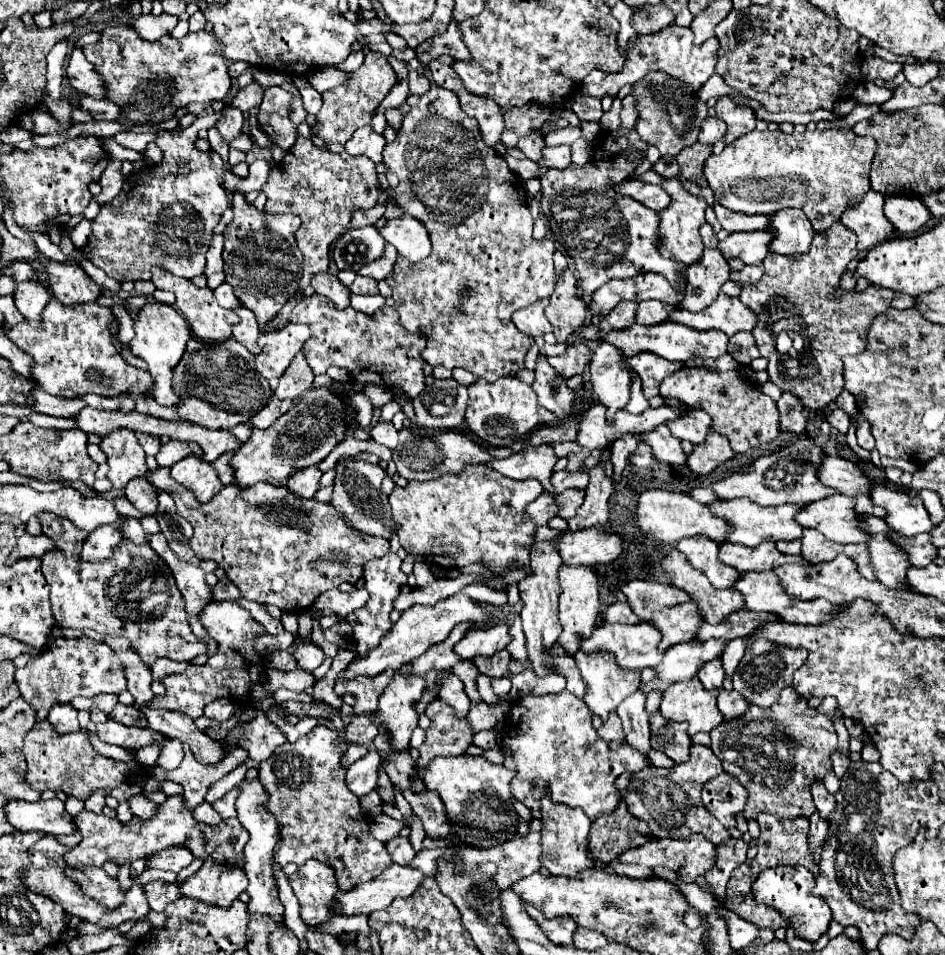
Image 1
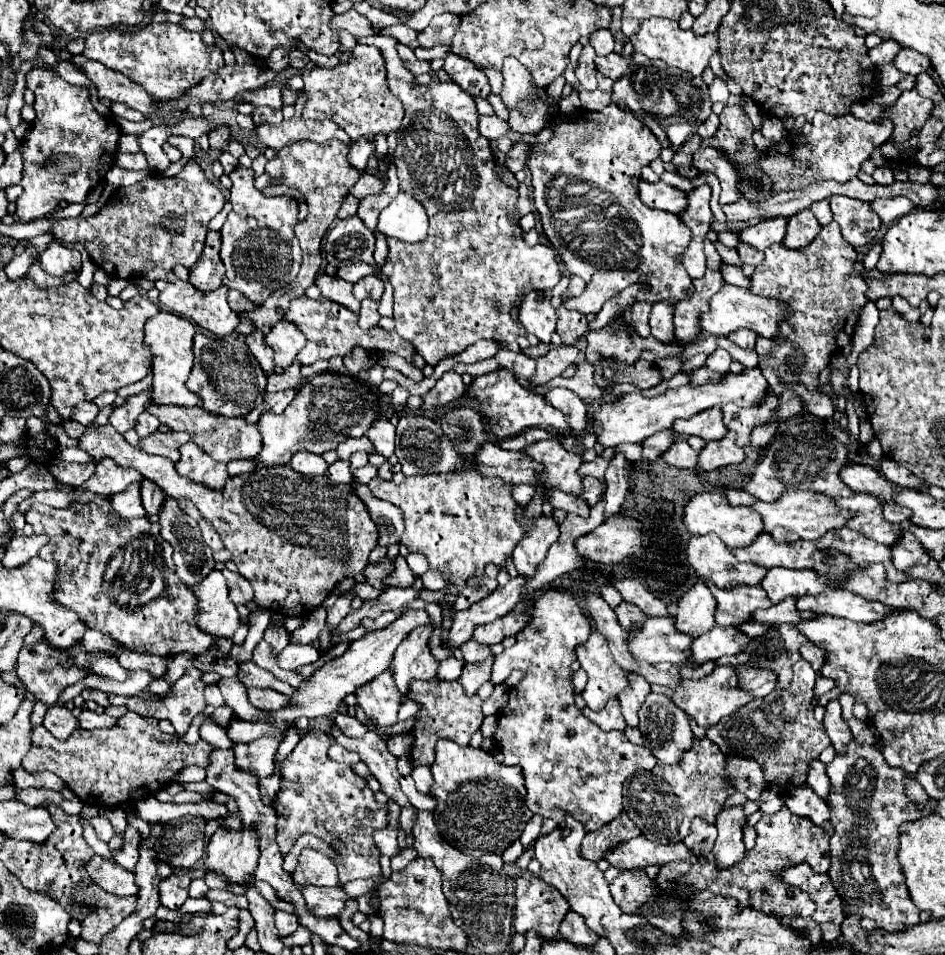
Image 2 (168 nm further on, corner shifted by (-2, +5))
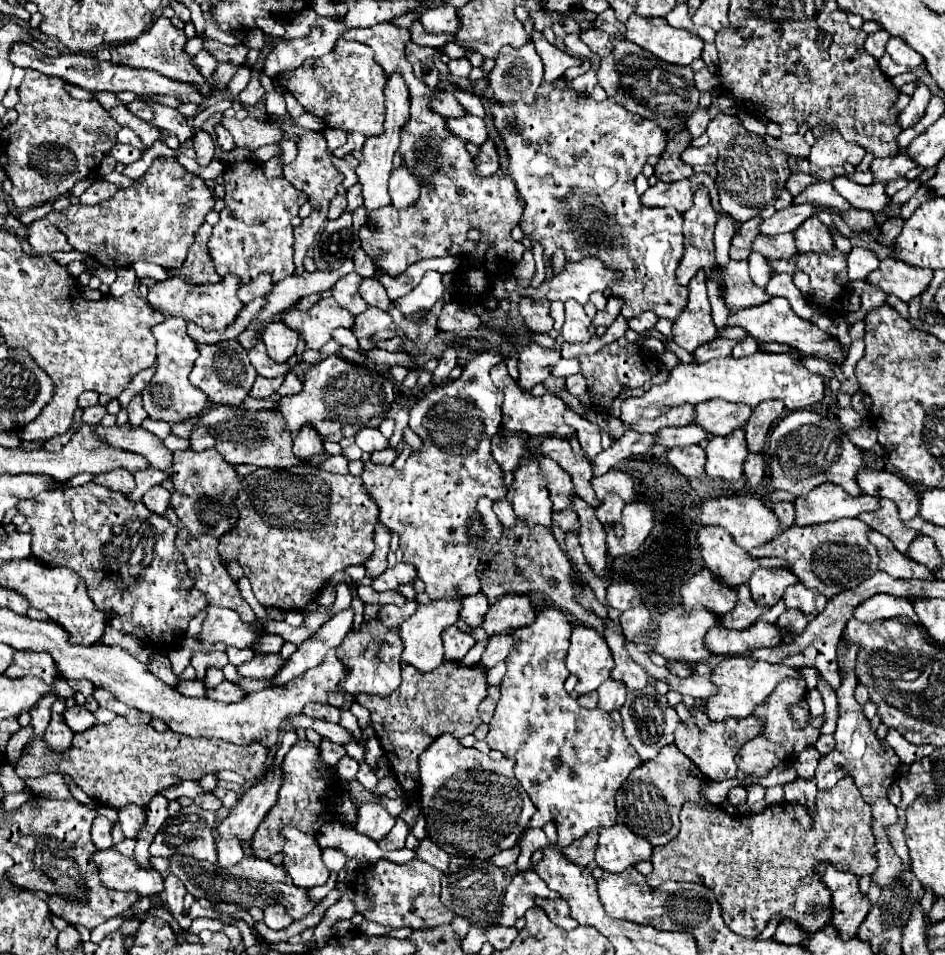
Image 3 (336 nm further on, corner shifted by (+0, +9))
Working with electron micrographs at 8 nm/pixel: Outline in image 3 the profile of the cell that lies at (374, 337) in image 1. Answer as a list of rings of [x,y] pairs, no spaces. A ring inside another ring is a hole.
[[[320,298],[312,308],[298,310],[292,306],[280,314],[280,322],[304,336],[308,350],[320,350],[336,328],[354,328],[354,316],[336,304],[334,298]]]

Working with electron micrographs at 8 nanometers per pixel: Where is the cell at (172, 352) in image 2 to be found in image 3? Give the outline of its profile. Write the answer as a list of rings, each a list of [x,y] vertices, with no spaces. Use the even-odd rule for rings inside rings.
[[[168,316],[162,324],[152,328],[152,334],[158,342],[158,360],[156,360],[156,374],[152,378],[152,384],[142,394],[144,410],[148,412],[150,418],[166,420],[170,424],[198,416],[206,408],[208,398],[202,390],[192,386],[188,380],[194,360],[198,358],[198,350],[194,340],[186,332],[186,320],[178,316]]]

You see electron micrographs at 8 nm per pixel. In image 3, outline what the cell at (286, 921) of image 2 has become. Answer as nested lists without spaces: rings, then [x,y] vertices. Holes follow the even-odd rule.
[[[280,904],[268,906],[268,908],[264,910],[264,924],[266,924],[268,928],[272,928],[272,930],[282,930],[282,928],[286,928],[290,922],[292,922],[290,914],[288,914],[288,912],[284,910],[284,906],[280,906]]]

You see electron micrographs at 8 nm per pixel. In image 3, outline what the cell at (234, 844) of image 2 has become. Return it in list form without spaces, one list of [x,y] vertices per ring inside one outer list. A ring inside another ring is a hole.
[[[274,768],[274,774],[266,774],[256,786],[246,790],[246,794],[238,800],[238,804],[228,814],[228,818],[218,822],[216,834],[226,840],[236,838],[242,844],[250,844],[254,832],[258,830],[268,810],[276,802],[280,778],[282,778],[282,770]]]

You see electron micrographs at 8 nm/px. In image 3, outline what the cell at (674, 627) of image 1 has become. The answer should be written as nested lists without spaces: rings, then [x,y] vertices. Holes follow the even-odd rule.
[[[708,570],[698,572],[692,580],[688,580],[682,588],[682,606],[684,610],[692,610],[694,606],[704,606],[716,616],[724,616],[726,612],[732,612],[736,606],[736,594],[732,594],[732,588],[720,586]]]

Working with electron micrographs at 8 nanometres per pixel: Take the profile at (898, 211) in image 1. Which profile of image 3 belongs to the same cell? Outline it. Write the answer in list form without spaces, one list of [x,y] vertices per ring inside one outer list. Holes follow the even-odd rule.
[[[838,176],[832,180],[832,186],[858,210],[868,210],[874,216],[886,212],[890,206],[890,196],[884,192],[884,182],[874,182],[870,186],[860,186],[846,176]]]

